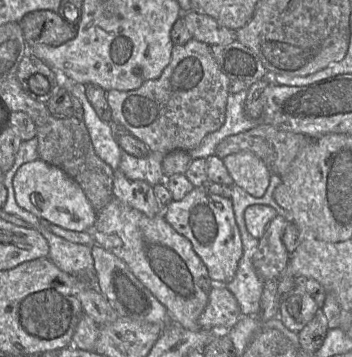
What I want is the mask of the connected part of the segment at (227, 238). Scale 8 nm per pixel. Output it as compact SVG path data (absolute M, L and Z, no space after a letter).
M194 187L183 199L163 206L165 220L192 244L196 254L207 267L211 280L227 284L233 280L243 245L230 198L210 194L203 187Z

